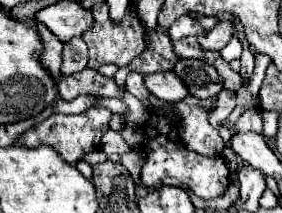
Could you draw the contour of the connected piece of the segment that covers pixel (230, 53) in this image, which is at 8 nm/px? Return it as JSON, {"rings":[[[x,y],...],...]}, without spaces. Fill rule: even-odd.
{"rings":[[[229,40],[229,43],[221,50],[221,58],[225,60],[225,62],[231,62],[231,60],[237,60],[237,58],[241,58],[239,54],[243,52],[243,46],[241,46],[241,50],[237,48],[237,44],[235,42],[239,42],[239,40]]]}

